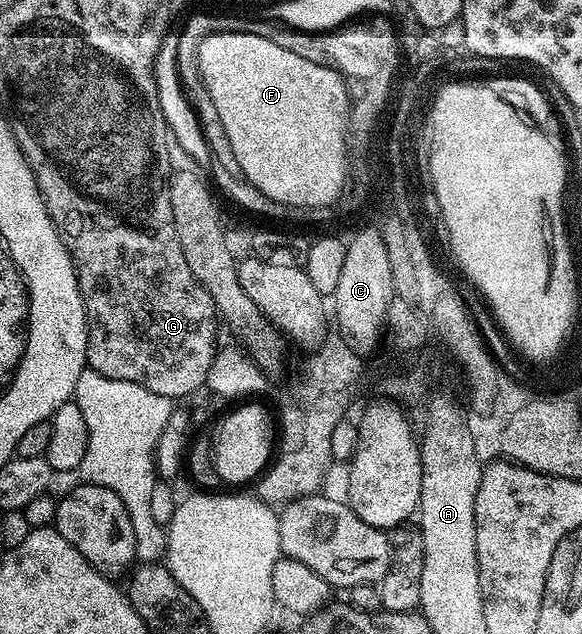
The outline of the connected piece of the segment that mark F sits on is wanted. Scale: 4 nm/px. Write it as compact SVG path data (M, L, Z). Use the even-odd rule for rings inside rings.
M235 31L234 33L218 33L206 37L198 49L198 65L202 73L202 81L205 82L210 96L215 105L218 105L218 117L222 117L223 128L230 139L230 146L234 151L234 157L241 165L245 180L251 183L256 190L267 199L272 199L278 205L284 203L288 207L304 207L311 209L316 203L324 203L336 195L341 183L342 172L342 128L344 128L345 116L348 113L348 84L339 71L332 67L323 67L314 61L310 61L305 55L290 53L290 49L282 49L282 45L274 45L266 37L258 37L250 33Z

